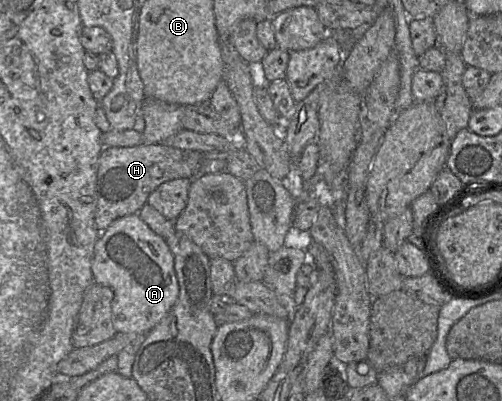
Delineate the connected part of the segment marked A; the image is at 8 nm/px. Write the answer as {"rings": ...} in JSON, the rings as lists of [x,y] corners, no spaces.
{"rings":[[[139,214],[114,220],[97,240],[91,272],[95,283],[113,291],[113,326],[117,333],[146,335],[175,305],[179,285],[174,257],[166,240],[154,233]]]}

